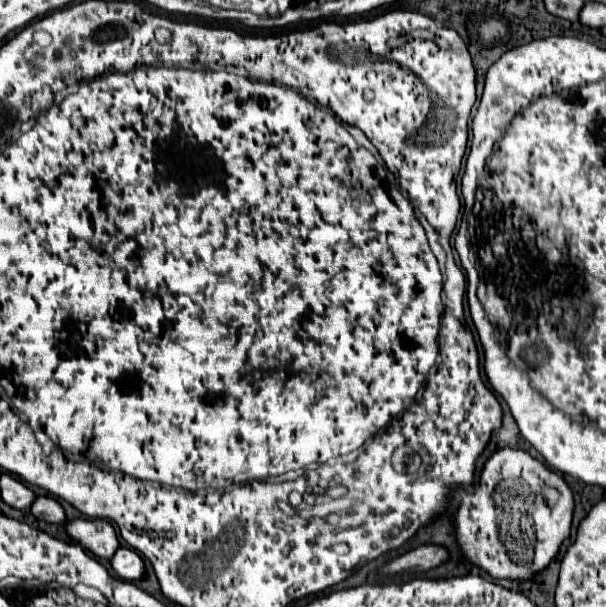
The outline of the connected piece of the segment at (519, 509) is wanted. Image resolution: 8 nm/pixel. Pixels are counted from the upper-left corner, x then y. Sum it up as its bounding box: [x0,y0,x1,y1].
[452,447,574,581]

